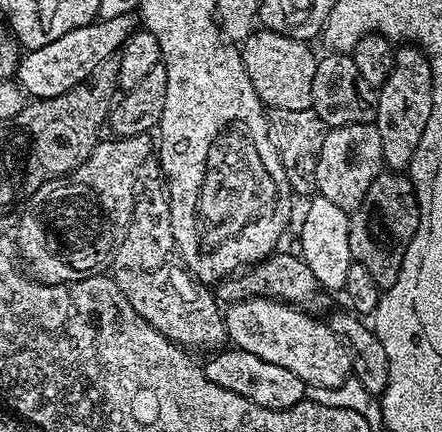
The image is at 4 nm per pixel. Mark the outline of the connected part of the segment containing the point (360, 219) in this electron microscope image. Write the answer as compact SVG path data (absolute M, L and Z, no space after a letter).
M385 171L368 187L368 195L352 213L348 243L355 264L368 268L368 273L381 290L390 289L399 274L405 251L420 223L417 190L405 172Z

